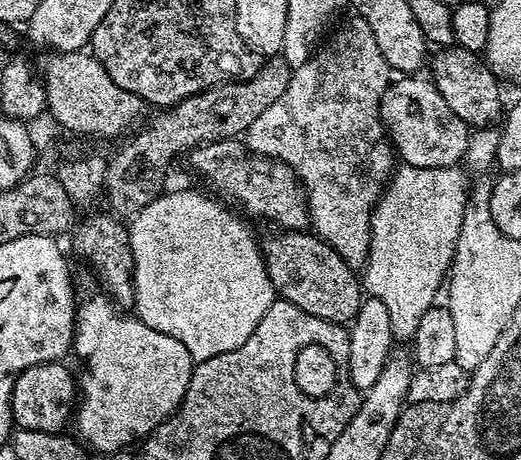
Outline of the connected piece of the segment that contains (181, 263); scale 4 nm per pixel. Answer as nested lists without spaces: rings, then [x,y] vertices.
[[[169,189],[162,193],[158,199],[151,201],[151,205],[147,205],[137,215],[132,216],[131,222],[127,227],[129,244],[133,250],[132,306],[135,308],[135,314],[137,318],[143,321],[143,325],[147,325],[151,329],[159,329],[159,333],[163,333],[167,337],[175,337],[175,341],[181,342],[187,349],[187,353],[191,353],[194,361],[215,357],[219,353],[227,353],[231,349],[239,349],[239,345],[243,345],[243,341],[247,341],[247,337],[251,337],[251,333],[255,333],[255,325],[259,325],[259,321],[263,321],[267,309],[275,298],[273,282],[267,273],[265,258],[261,255],[261,245],[258,236],[253,236],[249,232],[248,225],[240,223],[228,211],[230,208],[228,206],[225,207],[220,207],[215,200],[208,199],[207,196],[200,195],[197,191],[172,191],[172,189]]]

